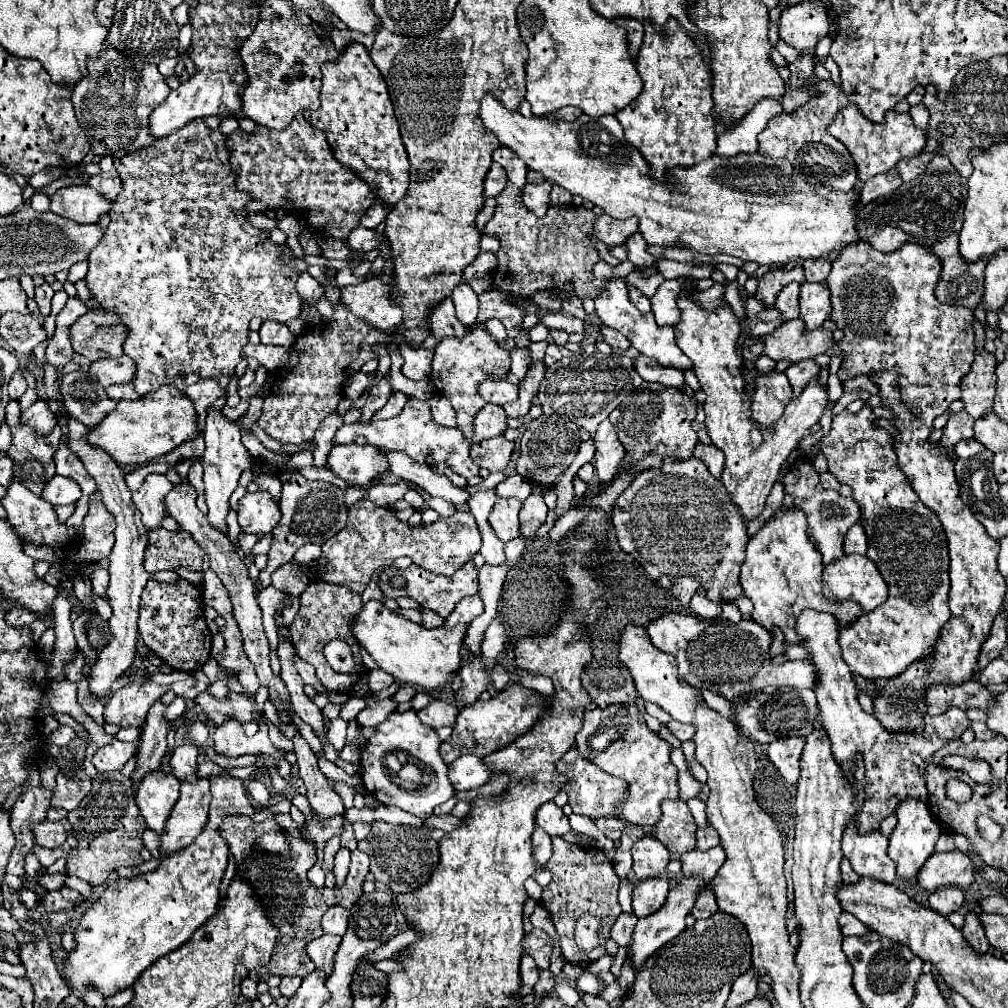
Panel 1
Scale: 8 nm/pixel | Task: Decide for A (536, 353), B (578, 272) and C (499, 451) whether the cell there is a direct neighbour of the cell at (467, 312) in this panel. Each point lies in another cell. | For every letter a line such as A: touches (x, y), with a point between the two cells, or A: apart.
A: apart
B: touches (477, 310)
C: apart

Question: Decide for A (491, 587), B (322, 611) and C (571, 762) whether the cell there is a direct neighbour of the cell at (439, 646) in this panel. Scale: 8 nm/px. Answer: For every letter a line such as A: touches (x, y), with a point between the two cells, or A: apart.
A: touches (480, 598)
B: touches (350, 626)
C: apart

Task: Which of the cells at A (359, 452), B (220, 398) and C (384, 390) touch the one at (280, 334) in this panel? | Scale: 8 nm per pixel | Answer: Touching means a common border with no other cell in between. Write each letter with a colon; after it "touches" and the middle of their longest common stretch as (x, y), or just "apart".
A: apart
B: apart
C: apart

